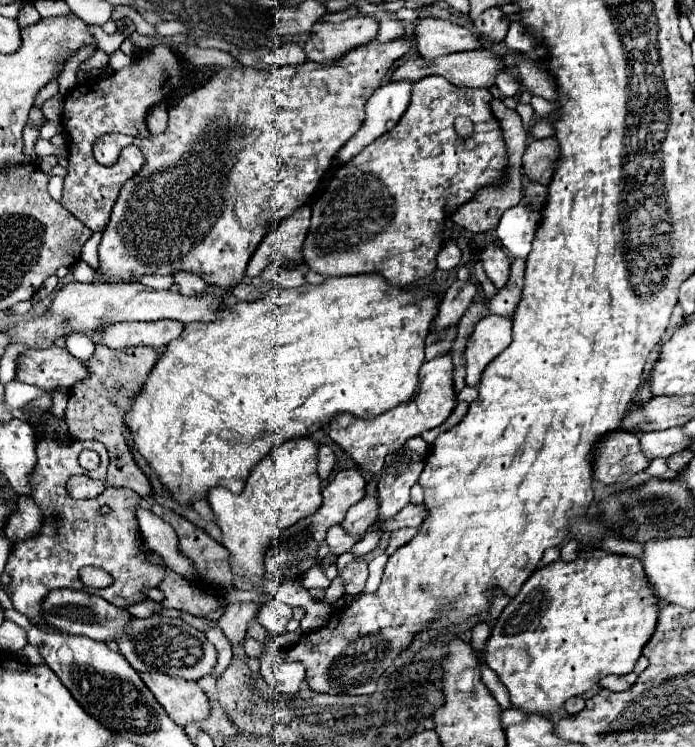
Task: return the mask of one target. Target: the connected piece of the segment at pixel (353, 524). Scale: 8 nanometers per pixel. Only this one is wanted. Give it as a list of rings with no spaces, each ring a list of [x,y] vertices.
[[[363,497],[359,503],[355,503],[349,511],[347,517],[343,519],[343,527],[351,531],[353,535],[363,535],[367,527],[377,521],[379,515],[379,501],[377,497]]]

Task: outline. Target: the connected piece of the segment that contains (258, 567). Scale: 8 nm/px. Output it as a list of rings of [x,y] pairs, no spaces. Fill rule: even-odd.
[[[309,437],[283,441],[265,455],[249,474],[241,495],[233,495],[223,487],[209,491],[209,505],[219,519],[223,545],[231,553],[231,567],[237,575],[251,583],[261,581],[265,563],[263,555],[273,537],[295,525],[299,519],[313,515],[321,507],[321,479],[317,475],[319,445]]]

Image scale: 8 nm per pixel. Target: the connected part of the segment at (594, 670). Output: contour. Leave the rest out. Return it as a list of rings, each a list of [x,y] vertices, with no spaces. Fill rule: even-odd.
[[[603,549],[591,551],[587,559],[555,561],[539,567],[521,587],[519,595],[511,599],[485,647],[485,663],[499,675],[501,683],[511,695],[515,709],[525,713],[555,713],[571,697],[583,695],[605,675],[619,671],[627,675],[633,671],[647,639],[655,633],[659,619],[659,605],[653,587],[647,581],[643,563],[637,557],[607,553]]]

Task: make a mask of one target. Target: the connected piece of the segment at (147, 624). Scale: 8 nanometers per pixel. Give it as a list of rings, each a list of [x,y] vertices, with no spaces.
[[[151,615],[145,619],[131,617],[125,627],[125,633],[117,641],[119,653],[131,663],[139,673],[159,671],[183,679],[201,679],[213,671],[217,663],[217,651],[207,641],[205,633],[187,625],[183,619],[171,619],[165,615]]]

